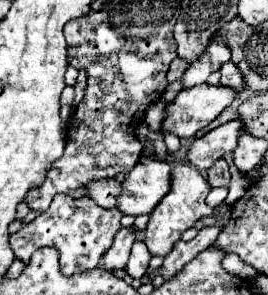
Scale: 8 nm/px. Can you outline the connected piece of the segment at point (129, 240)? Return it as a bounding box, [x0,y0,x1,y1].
[103,228,135,272]

